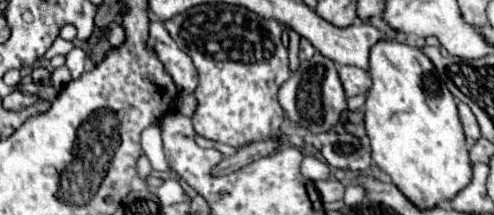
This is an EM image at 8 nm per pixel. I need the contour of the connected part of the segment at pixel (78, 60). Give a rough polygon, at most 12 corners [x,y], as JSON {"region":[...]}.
{"region":[[75,47],[67,67],[77,79],[85,71],[85,51]]}

